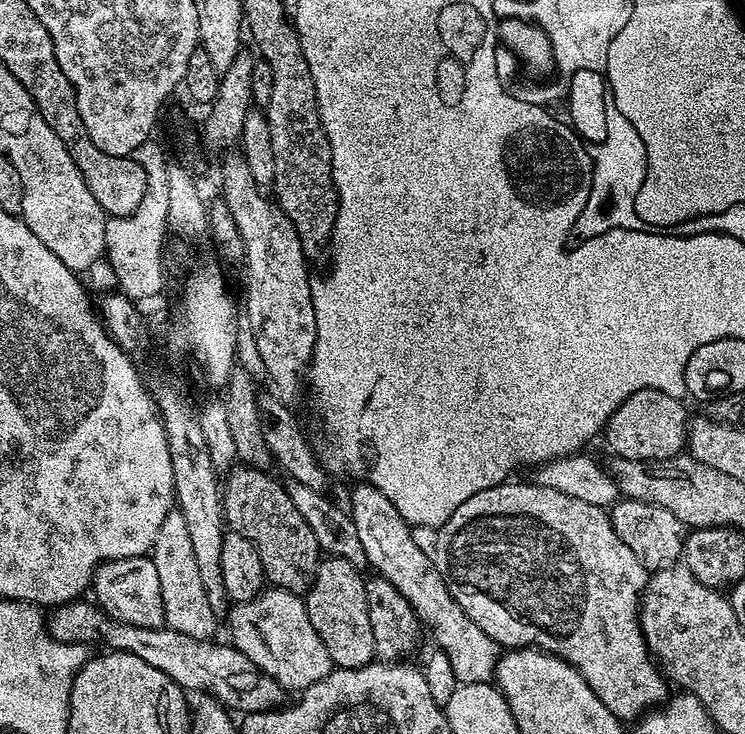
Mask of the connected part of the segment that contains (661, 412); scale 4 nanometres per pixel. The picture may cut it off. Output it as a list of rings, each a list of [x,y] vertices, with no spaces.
[[[638,390],[614,410],[604,425],[603,439],[608,439],[608,448],[613,457],[622,460],[661,460],[681,455],[688,442],[690,415],[684,409],[685,401],[670,398],[662,390]]]

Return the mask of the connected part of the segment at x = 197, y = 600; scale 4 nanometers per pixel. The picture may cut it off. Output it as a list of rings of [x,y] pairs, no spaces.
[[[173,510],[166,514],[166,518],[162,518],[162,526],[158,526],[158,534],[154,537],[150,555],[158,570],[165,625],[182,634],[201,638],[215,637],[218,614],[206,598],[202,574],[198,574],[198,561],[194,558],[194,545],[190,542],[190,533],[186,527],[186,518],[180,511]]]

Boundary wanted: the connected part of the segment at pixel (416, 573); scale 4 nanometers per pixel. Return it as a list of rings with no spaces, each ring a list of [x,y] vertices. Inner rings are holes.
[[[360,482],[357,485],[352,492],[350,515],[354,526],[358,526],[362,548],[366,550],[367,567],[372,568],[375,575],[384,576],[386,582],[394,582],[394,586],[398,586],[402,598],[410,602],[423,627],[432,631],[436,639],[435,647],[450,658],[459,683],[483,684],[491,681],[502,655],[501,645],[490,638],[490,634],[486,634],[486,630],[482,630],[482,626],[478,626],[478,622],[474,622],[466,610],[462,610],[462,606],[458,606],[433,557],[429,553],[427,556],[423,546],[412,537],[413,525],[407,524],[402,514],[398,514],[394,502],[390,502],[390,498],[386,498],[386,494],[372,484]]]

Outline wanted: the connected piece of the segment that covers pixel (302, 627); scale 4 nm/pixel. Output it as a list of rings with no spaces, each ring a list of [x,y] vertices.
[[[273,587],[244,604],[233,603],[227,613],[231,643],[242,654],[270,674],[286,690],[303,690],[326,678],[334,665],[322,638],[310,626],[308,611],[299,595]]]

